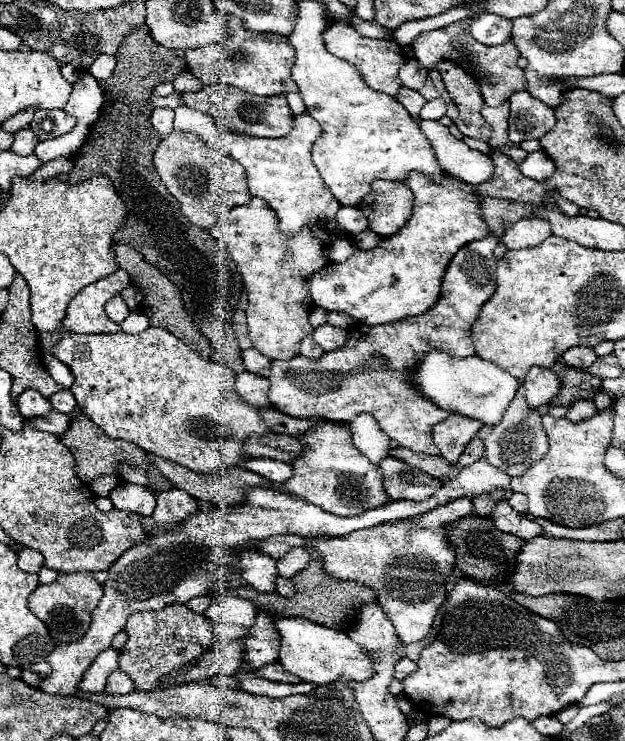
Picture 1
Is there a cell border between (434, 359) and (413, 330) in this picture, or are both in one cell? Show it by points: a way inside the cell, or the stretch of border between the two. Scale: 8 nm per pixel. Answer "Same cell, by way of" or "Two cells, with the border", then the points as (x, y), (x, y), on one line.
Two cells, with the border (410, 373), (417, 365), (417, 362), (421, 361), (426, 351), (432, 349), (441, 349), (446, 353), (452, 354), (454, 357), (462, 358)

